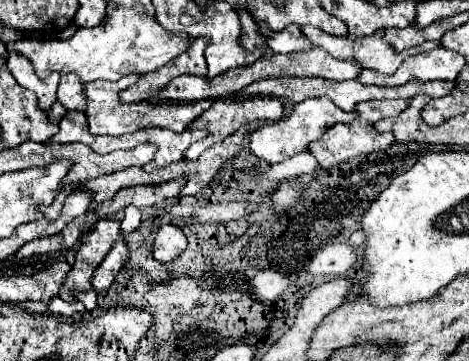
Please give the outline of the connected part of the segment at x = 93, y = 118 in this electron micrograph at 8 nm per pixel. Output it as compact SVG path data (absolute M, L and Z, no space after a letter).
M127 75L125 79L119 79L115 83L105 80L95 80L85 83L85 97L87 97L87 107L85 107L85 117L89 125L91 135L125 135L125 133L135 133L139 129L149 129L149 127L159 127L159 129L169 129L169 131L185 131L185 127L199 117L201 111L209 109L213 101L197 101L197 103L121 103L119 101L119 91L125 87L131 87L131 83L137 83L137 75Z

